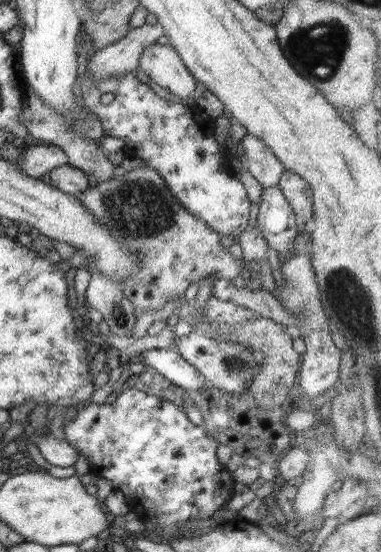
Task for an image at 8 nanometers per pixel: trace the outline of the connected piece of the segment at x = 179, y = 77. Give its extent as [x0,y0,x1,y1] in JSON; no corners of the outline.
[139,43,198,99]

